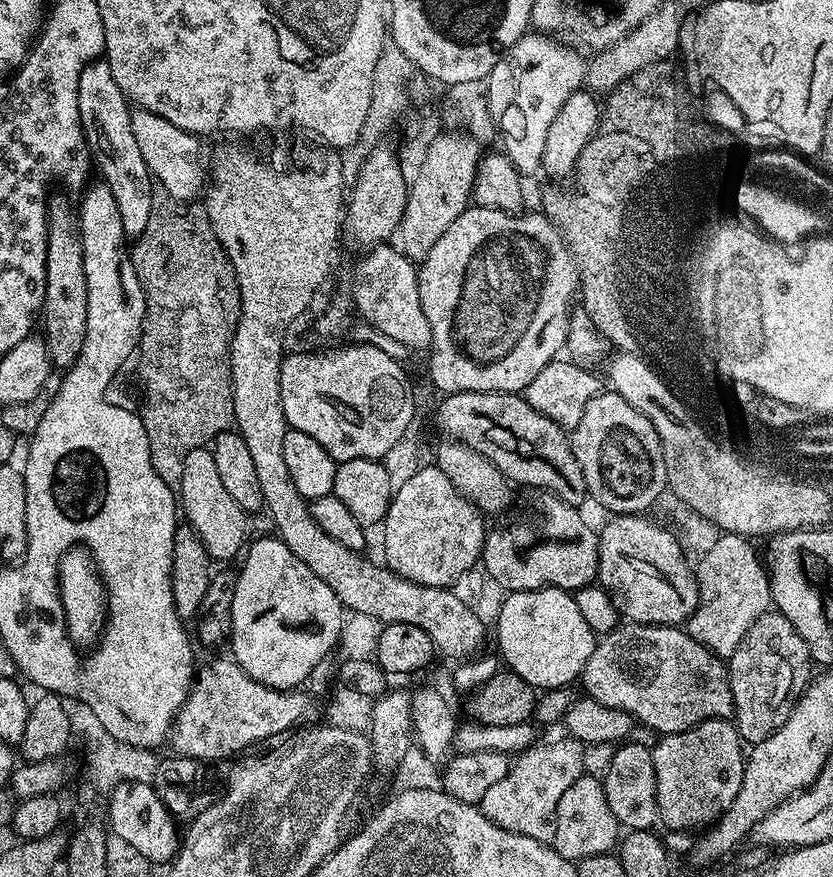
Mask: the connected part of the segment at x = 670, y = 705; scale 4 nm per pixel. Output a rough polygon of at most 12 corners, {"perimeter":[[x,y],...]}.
{"perimeter":[[680,626],[597,639],[583,695],[656,734],[733,715],[725,661]]}

